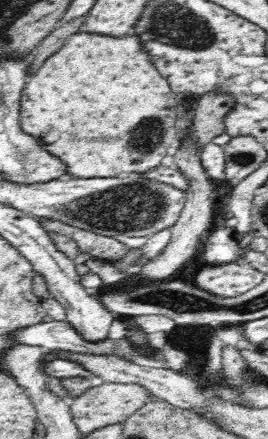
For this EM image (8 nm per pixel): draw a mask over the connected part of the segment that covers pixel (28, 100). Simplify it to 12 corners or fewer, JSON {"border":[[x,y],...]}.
{"border":[[76,32],[20,126],[76,178],[150,171],[180,98],[133,33]]}

